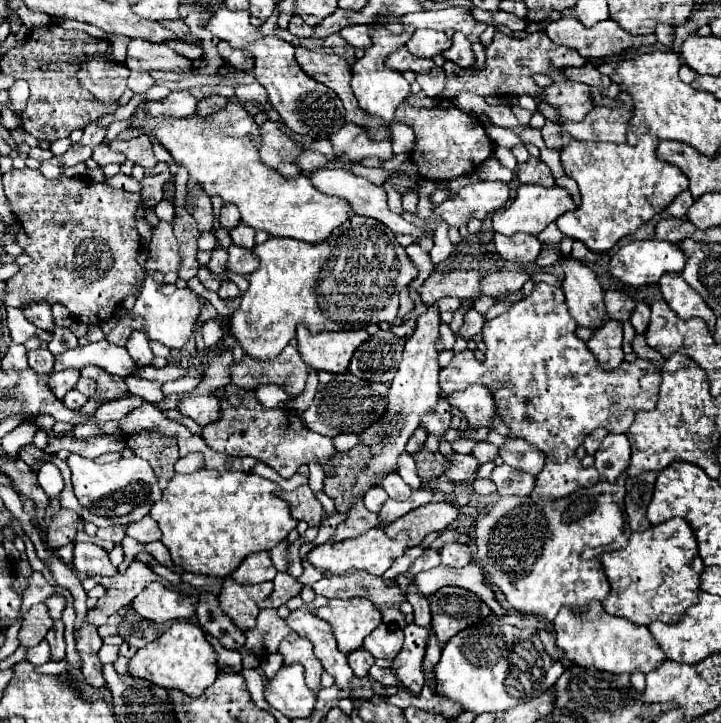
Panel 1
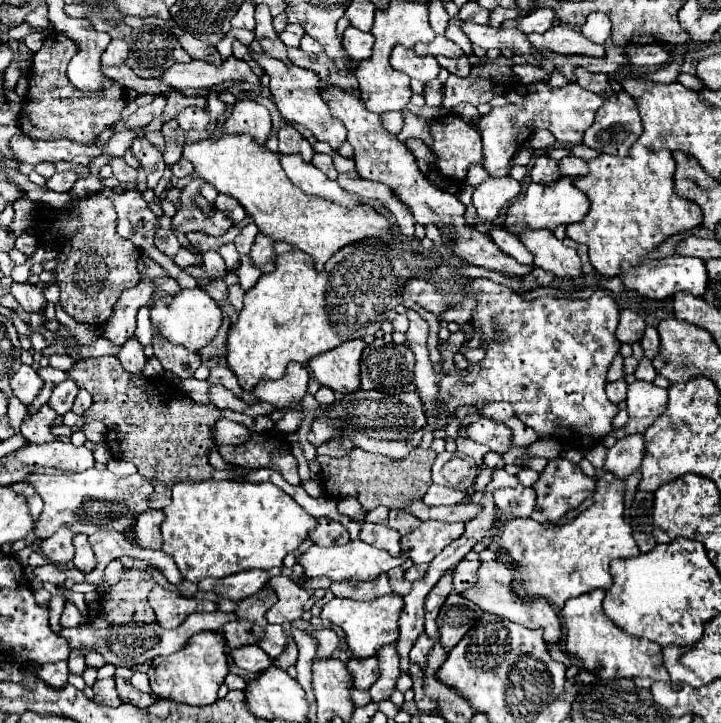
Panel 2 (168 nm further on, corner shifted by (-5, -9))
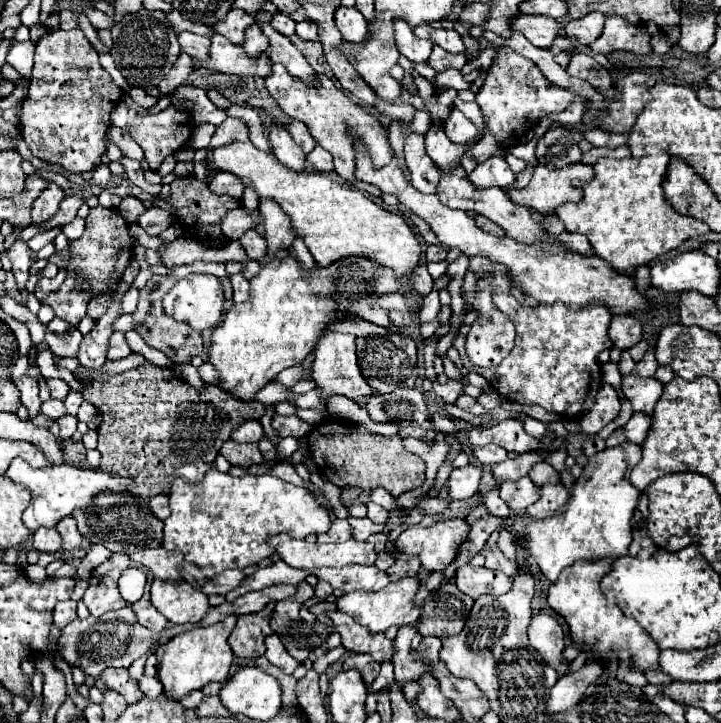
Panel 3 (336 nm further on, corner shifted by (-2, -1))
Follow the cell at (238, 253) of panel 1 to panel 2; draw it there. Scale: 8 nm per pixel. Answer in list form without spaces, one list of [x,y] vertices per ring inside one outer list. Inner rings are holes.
[[[258,234],[256,242],[254,242],[252,250],[250,250],[252,264],[254,264],[256,268],[260,268],[262,274],[264,274],[264,272],[274,272],[274,258],[276,258],[276,254],[274,254],[272,244],[274,244],[272,238],[268,238],[268,236],[264,236],[264,234]]]

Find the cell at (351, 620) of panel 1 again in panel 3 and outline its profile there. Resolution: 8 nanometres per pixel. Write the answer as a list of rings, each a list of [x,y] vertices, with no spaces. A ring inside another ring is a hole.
[[[403,578],[397,582],[389,582],[383,590],[379,592],[365,592],[365,590],[355,590],[347,592],[343,598],[337,600],[337,608],[345,614],[349,614],[355,622],[367,626],[371,632],[387,632],[391,626],[405,626],[413,624],[419,620],[421,612],[415,604],[415,594],[419,590],[419,580],[417,578]]]

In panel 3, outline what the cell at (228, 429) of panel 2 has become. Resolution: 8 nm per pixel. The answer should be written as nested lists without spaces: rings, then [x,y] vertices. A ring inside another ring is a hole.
[[[247,420],[233,430],[231,440],[235,442],[259,442],[263,438],[263,426],[255,420]]]

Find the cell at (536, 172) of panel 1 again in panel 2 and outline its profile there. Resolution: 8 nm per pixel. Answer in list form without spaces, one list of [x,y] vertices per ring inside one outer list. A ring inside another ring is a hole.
[[[538,156],[536,162],[534,162],[534,166],[532,166],[532,170],[530,170],[530,178],[532,178],[532,182],[550,186],[550,182],[556,182],[560,178],[558,162],[550,160],[546,156]]]

